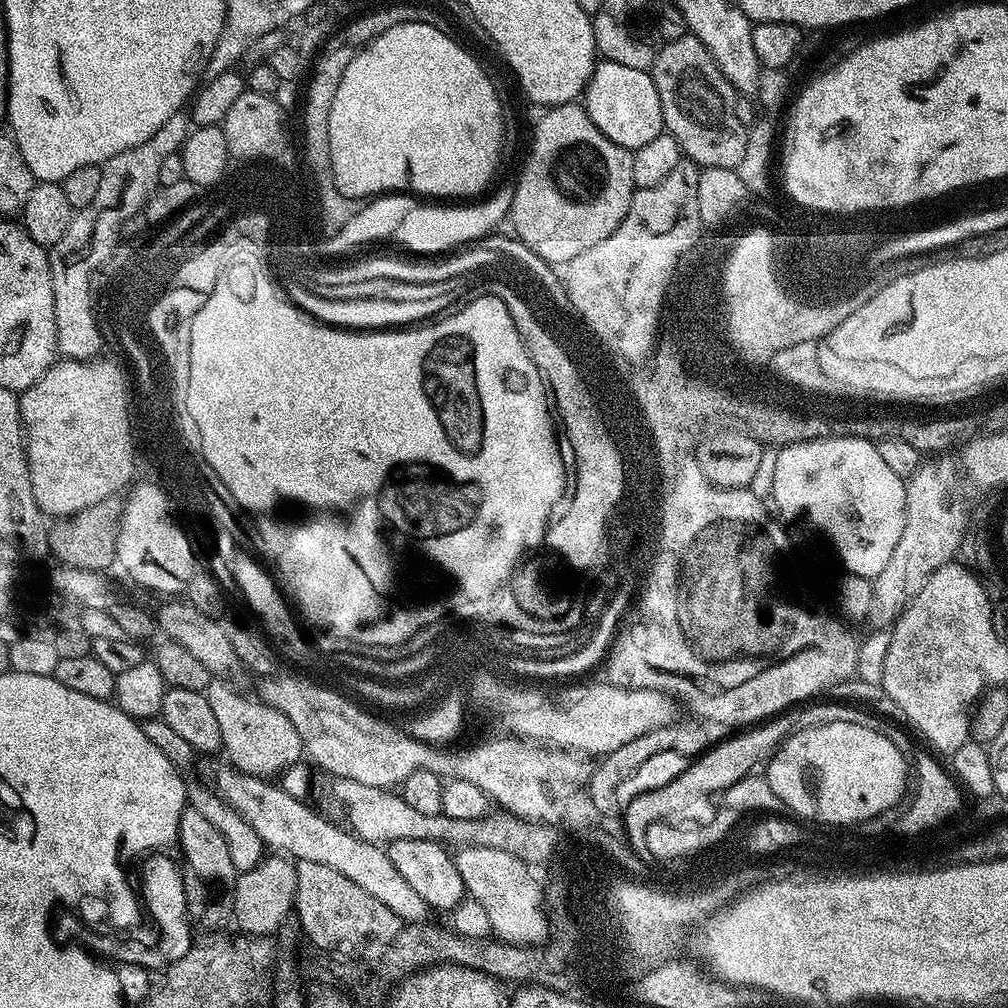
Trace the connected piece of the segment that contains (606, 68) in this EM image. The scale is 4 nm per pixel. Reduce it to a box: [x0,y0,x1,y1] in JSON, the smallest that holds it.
[582,59,665,150]

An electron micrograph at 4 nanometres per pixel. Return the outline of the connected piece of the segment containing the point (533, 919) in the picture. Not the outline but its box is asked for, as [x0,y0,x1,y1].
[454,844,549,945]

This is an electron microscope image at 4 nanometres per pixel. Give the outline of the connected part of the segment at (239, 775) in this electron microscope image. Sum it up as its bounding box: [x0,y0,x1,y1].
[214,762,429,924]

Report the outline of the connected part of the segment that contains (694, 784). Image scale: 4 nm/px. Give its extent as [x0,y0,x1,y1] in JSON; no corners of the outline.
[624,710,791,846]

